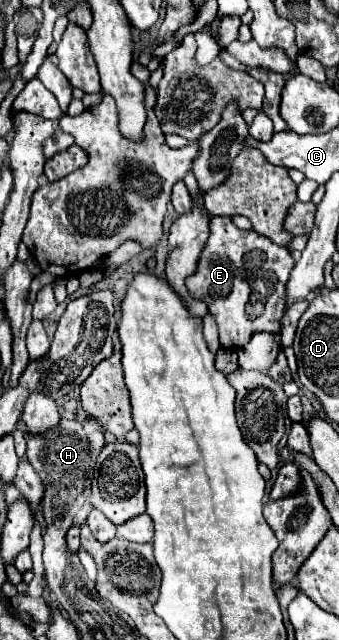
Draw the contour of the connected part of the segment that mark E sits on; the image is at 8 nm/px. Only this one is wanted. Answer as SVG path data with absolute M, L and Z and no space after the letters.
M213 217L211 235L201 251L197 269L187 277L187 291L193 299L207 303L219 325L221 345L239 349L255 331L279 331L279 321L285 313L285 283L293 265L295 261L285 247L235 227L231 217Z

